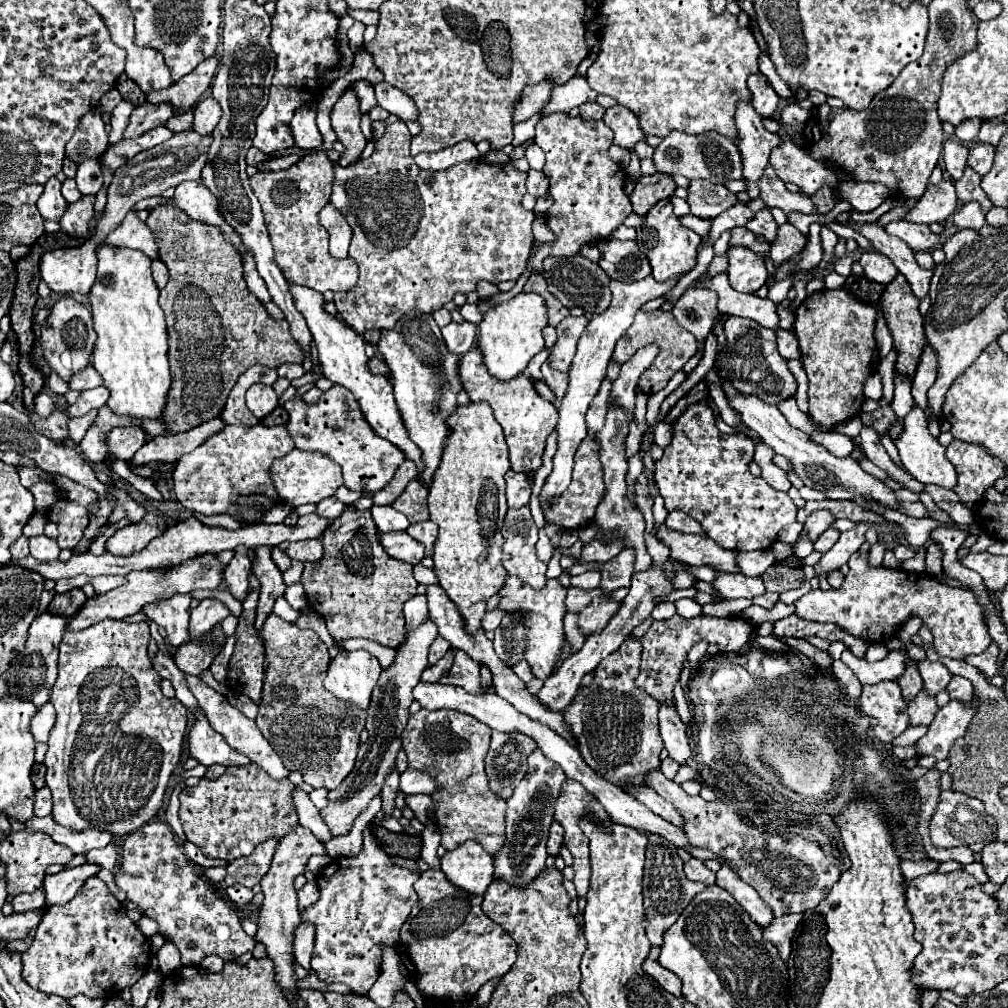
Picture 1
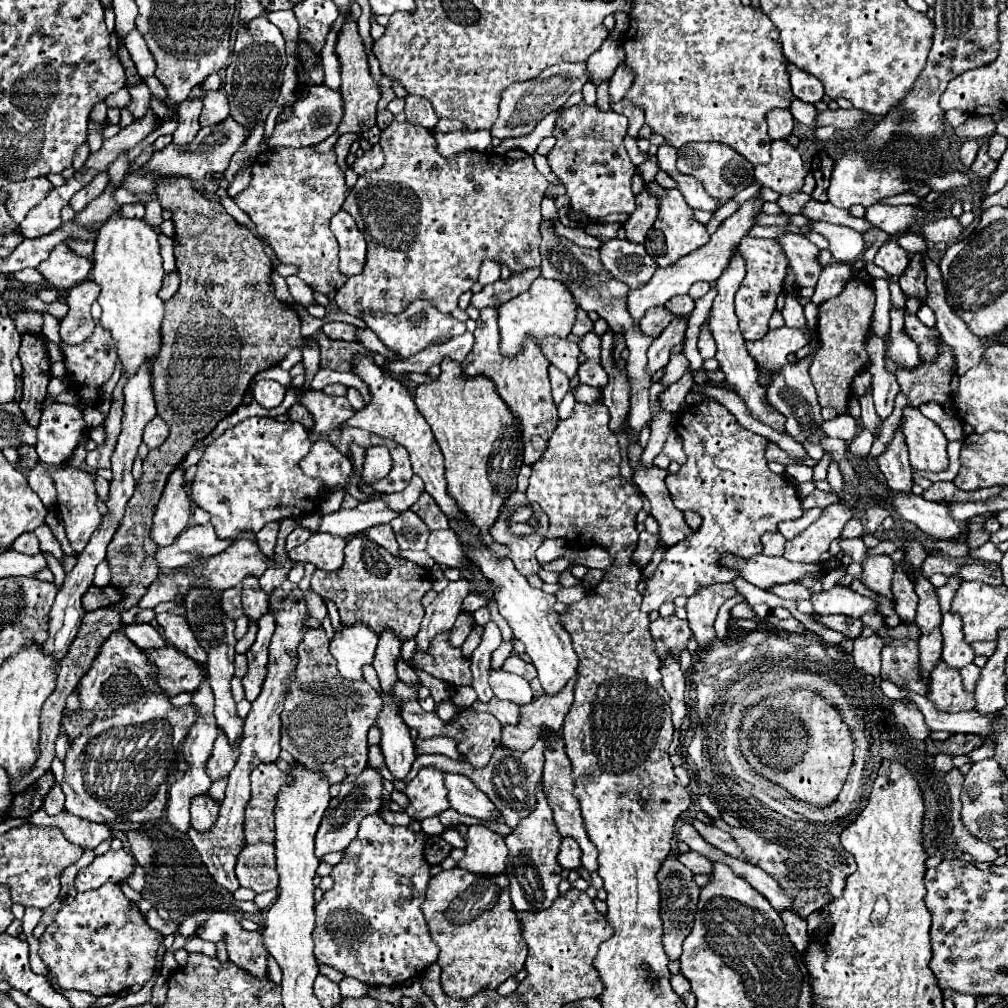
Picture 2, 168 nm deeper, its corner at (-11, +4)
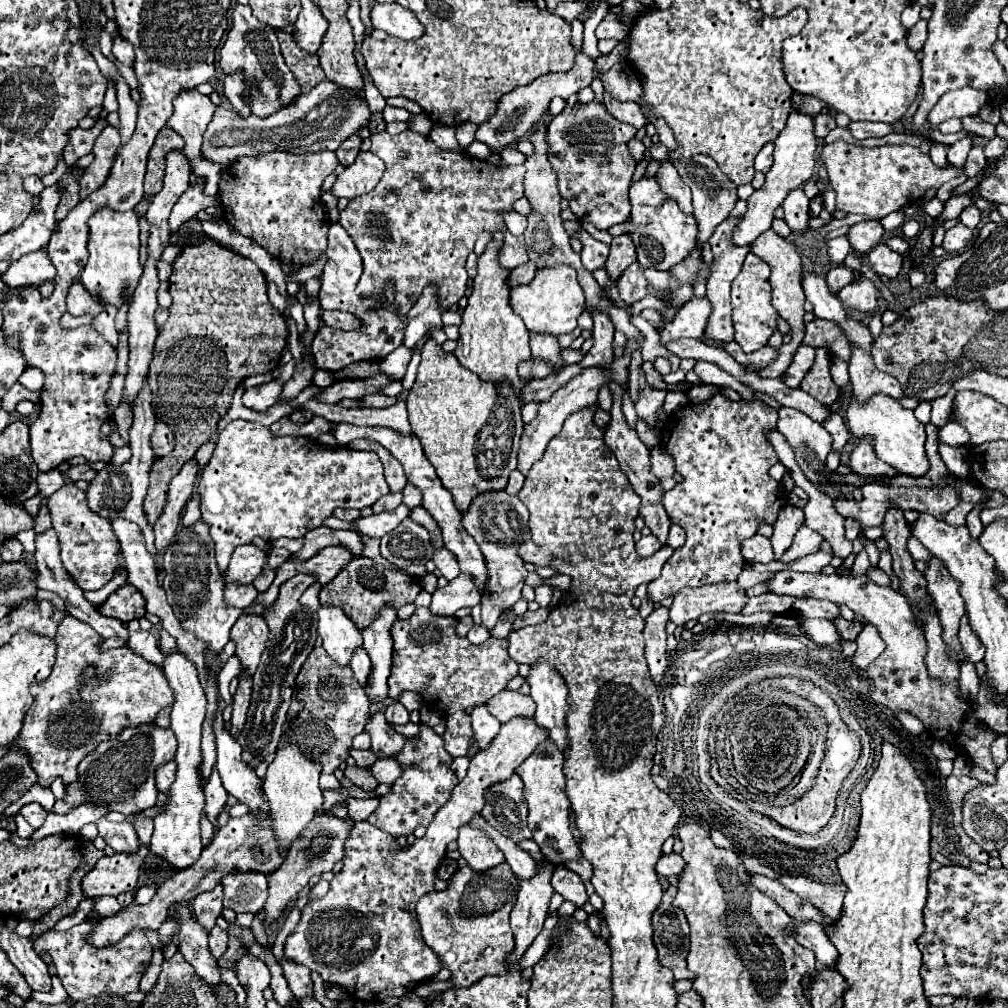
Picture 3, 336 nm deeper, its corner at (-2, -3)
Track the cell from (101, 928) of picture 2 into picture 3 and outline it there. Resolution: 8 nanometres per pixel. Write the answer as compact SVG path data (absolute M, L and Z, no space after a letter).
M85 920L67 932L47 930L33 942L37 952L47 950L51 954L53 964L57 968L57 976L63 980L63 988L75 1002L87 1000L89 996L99 996L101 992L125 996L129 992L139 990L139 980L141 980L139 968L143 968L143 960L151 956L153 946L143 932L127 934L119 944L115 944L115 948L91 948L91 944L83 944L83 936L87 936L87 932L95 924L97 920Z

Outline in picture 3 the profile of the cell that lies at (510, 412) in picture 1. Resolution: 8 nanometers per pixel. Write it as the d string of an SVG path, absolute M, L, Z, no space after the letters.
M495 232L485 252L479 256L479 272L473 280L473 292L469 304L463 310L463 322L459 326L459 340L455 356L463 368L479 374L483 380L501 380L509 378L513 388L519 392L525 384L517 376L519 360L531 358L529 348L529 330L523 320L513 312L509 304L509 270L499 264L499 252L503 248L503 232Z

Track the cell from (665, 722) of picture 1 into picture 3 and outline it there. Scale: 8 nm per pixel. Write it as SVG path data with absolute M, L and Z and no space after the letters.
M657 606L647 618L645 618L645 658L651 670L651 676L657 684L667 682L667 668L669 668L669 660L667 660L667 634L665 634L665 626L669 622L669 608Z

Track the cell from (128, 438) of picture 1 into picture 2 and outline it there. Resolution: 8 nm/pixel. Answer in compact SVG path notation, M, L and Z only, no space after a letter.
M154 417L146 427L144 427L144 443L148 445L148 449L158 447L160 443L164 443L164 439L168 437L168 425L160 419Z

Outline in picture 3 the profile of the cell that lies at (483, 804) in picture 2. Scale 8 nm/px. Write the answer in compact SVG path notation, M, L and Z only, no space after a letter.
M481 814L475 816L475 818L471 820L471 824L475 824L477 828L483 828L483 830L487 832L487 836L491 836L491 840L495 840L495 844L503 850L503 854L505 854L505 858L507 858L513 874L515 874L519 880L529 880L529 878L533 878L533 876L537 874L537 864L535 864L535 860L531 858L531 854L525 852L525 850L521 850L515 842L507 840L503 834L495 832Z

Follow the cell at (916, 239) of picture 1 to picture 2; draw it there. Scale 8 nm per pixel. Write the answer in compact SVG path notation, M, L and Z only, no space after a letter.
M944 217L920 227L920 235L932 243L954 243L962 233L956 217Z

